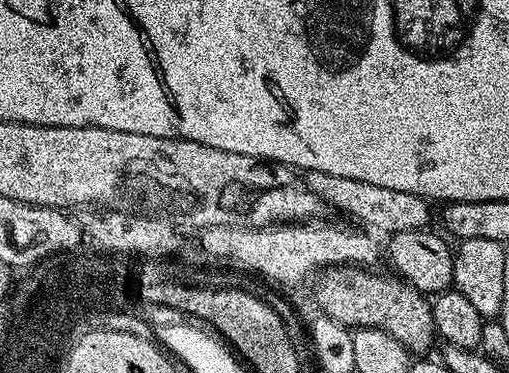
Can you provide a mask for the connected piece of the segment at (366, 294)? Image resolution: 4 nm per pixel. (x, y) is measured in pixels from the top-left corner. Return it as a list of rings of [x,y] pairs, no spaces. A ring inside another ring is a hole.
[[[357,264],[332,266],[321,271],[317,279],[318,291],[314,294],[322,309],[319,311],[347,328],[382,330],[411,355],[425,355],[422,353],[436,342],[434,312],[427,295],[397,276],[373,274],[372,271]]]

